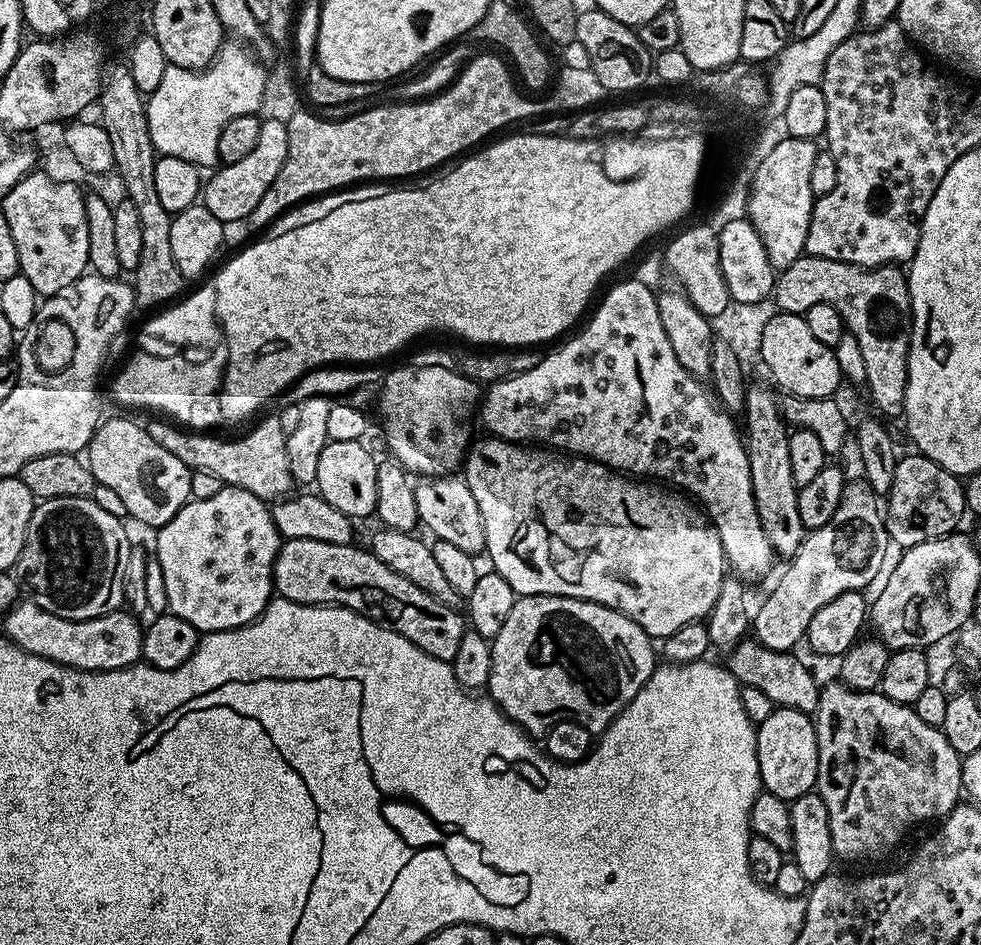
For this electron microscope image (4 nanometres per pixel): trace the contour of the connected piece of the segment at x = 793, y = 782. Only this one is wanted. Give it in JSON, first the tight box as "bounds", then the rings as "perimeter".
{"bounds":[756,707,818,802],"perimeter":[[[773,707],[770,718],[756,729],[758,770],[763,791],[789,802],[813,791],[818,774],[818,738],[813,717],[806,712]]]}

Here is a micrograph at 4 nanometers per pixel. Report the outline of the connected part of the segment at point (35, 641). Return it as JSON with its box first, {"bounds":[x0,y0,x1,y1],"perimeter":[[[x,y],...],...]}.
{"bounds":[3,598,144,672],"perimeter":[[[30,598],[21,599],[3,613],[3,635],[22,651],[83,672],[109,672],[128,668],[141,659],[144,651],[144,628],[128,610],[117,610],[89,620],[67,620],[42,610]]]}

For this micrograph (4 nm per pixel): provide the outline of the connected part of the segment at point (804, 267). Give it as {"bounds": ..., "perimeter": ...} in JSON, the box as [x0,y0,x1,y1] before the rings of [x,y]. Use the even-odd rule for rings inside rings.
{"bounds":[774,255,912,417],"perimeter":[[[802,255],[794,266],[786,266],[776,277],[774,301],[781,312],[803,313],[810,306],[818,306],[818,302],[826,302],[842,314],[847,332],[858,338],[858,346],[862,350],[862,358],[866,361],[866,378],[864,384],[868,388],[868,396],[872,404],[881,412],[879,415],[903,417],[906,402],[906,378],[908,377],[908,347],[912,333],[912,303],[908,289],[907,275],[899,267],[859,268],[846,262],[838,262],[830,258]]]}

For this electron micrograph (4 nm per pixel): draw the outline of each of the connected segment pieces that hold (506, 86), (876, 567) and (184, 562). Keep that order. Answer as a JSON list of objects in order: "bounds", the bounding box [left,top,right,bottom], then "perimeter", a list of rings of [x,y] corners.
[{"bounds":[230,56,543,237],"perimeter":[[[476,56],[472,61],[468,60],[463,71],[446,89],[427,99],[389,102],[377,108],[365,107],[338,120],[326,120],[315,111],[297,110],[287,122],[286,162],[282,162],[278,178],[270,182],[270,190],[266,190],[262,202],[258,202],[244,220],[230,225],[231,231],[240,236],[255,237],[259,228],[266,227],[287,208],[311,196],[320,196],[323,192],[332,192],[359,180],[392,180],[395,176],[416,176],[419,172],[428,172],[439,164],[447,165],[451,156],[459,157],[475,149],[496,134],[491,132],[515,120],[542,115],[543,102],[527,100],[523,96],[525,93],[512,85],[513,73],[501,60],[496,56]]]},{"bounds":[750,479,890,652],"perimeter":[[[849,479],[838,510],[834,510],[834,518],[830,518],[826,526],[813,528],[805,535],[802,546],[785,563],[788,565],[784,573],[777,578],[760,609],[757,612],[755,609],[750,620],[751,635],[770,650],[792,652],[795,644],[807,637],[810,618],[814,618],[826,602],[832,602],[838,594],[867,589],[867,584],[881,575],[880,567],[888,548],[890,541],[884,529],[881,501],[867,480]]]},{"bounds":[154,486,282,634],"perimeter":[[[226,486],[222,490],[218,490],[218,494],[214,494],[211,498],[202,498],[201,500],[189,499],[188,503],[182,506],[182,510],[178,510],[178,514],[174,514],[174,518],[170,518],[170,522],[166,522],[158,529],[155,536],[156,549],[154,549],[154,555],[162,566],[166,597],[169,599],[168,612],[178,618],[186,618],[186,622],[190,622],[190,626],[194,626],[201,634],[205,632],[221,632],[222,630],[246,626],[250,622],[257,620],[263,614],[264,607],[267,606],[269,600],[273,599],[272,567],[280,549],[282,537],[278,529],[274,526],[269,505],[257,498],[254,494],[250,494],[250,490],[242,490],[235,486]]]}]

